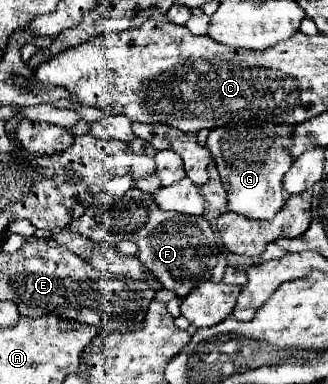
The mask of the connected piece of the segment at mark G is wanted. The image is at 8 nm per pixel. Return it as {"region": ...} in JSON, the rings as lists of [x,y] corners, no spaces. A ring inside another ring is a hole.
{"region":[[[221,126],[209,132],[207,148],[213,154],[223,186],[229,194],[231,212],[251,220],[271,220],[283,208],[283,176],[293,162],[289,146],[257,146],[255,140],[245,140],[245,126]]]}

